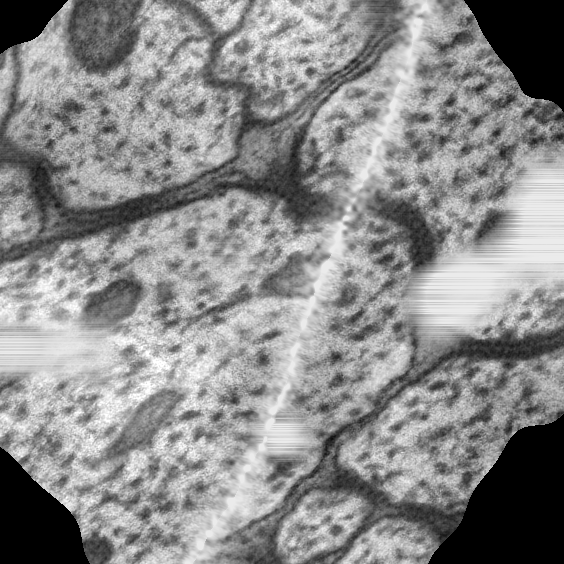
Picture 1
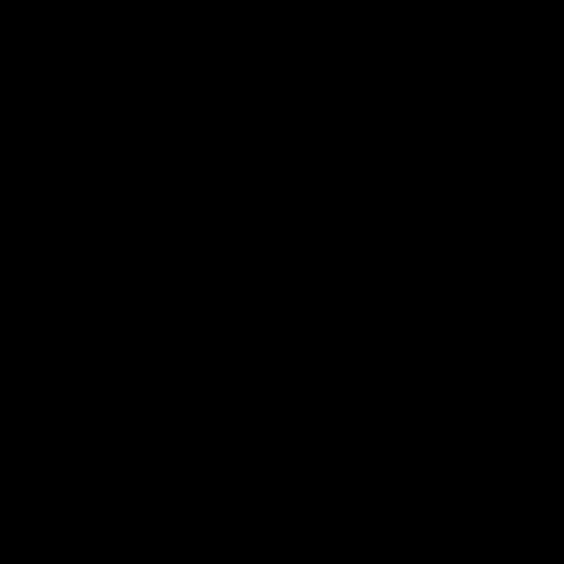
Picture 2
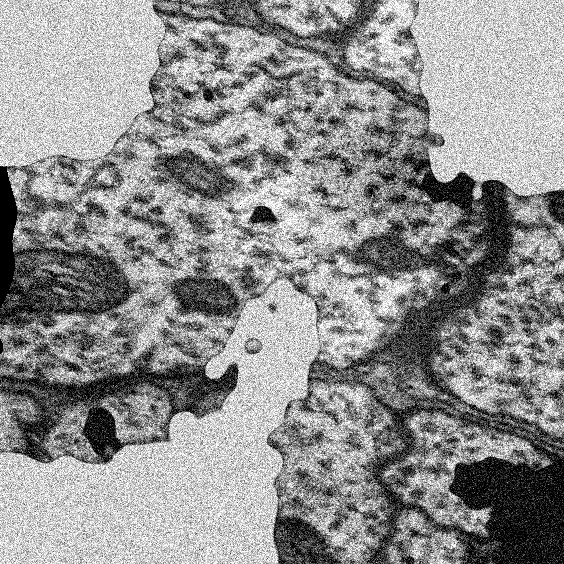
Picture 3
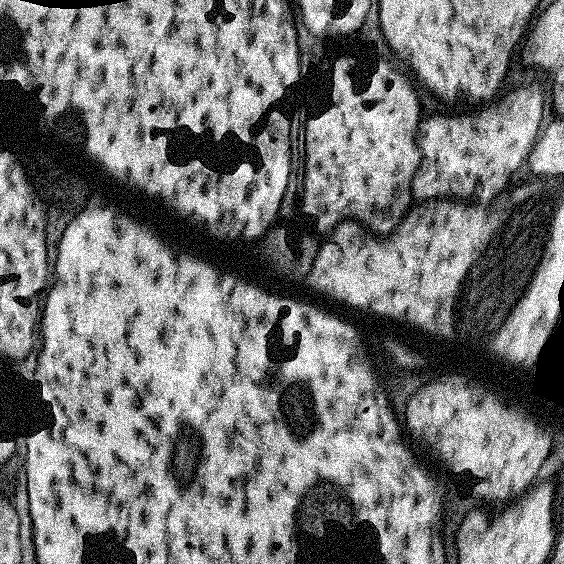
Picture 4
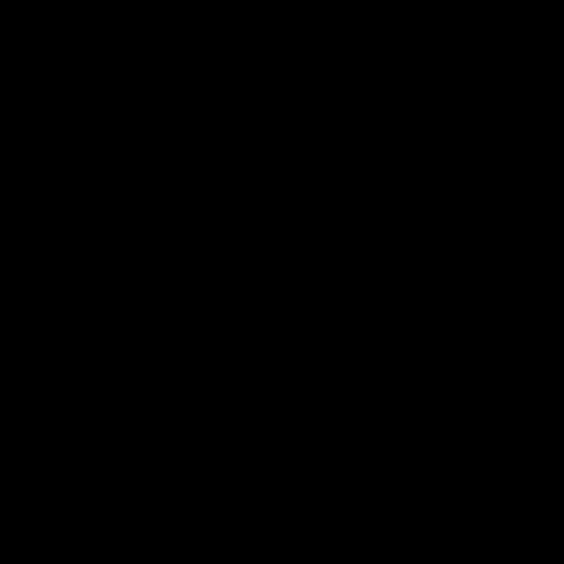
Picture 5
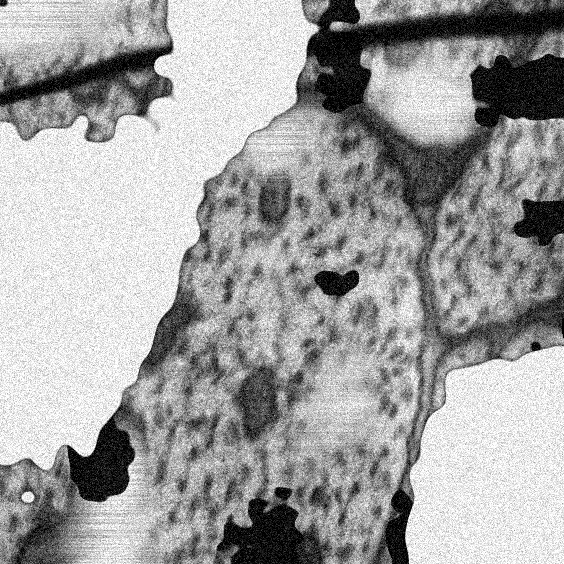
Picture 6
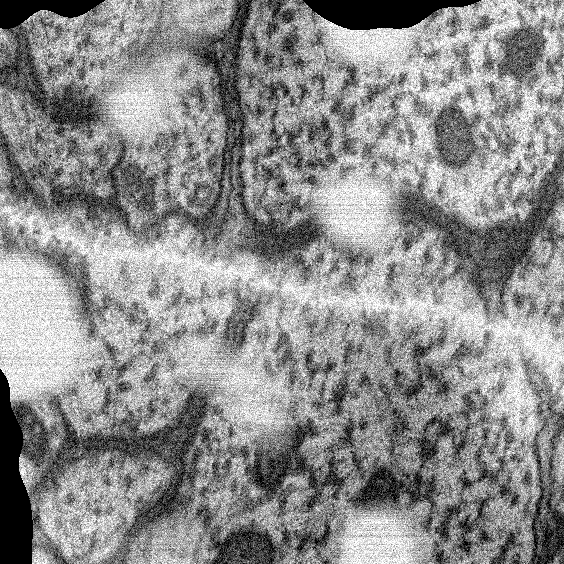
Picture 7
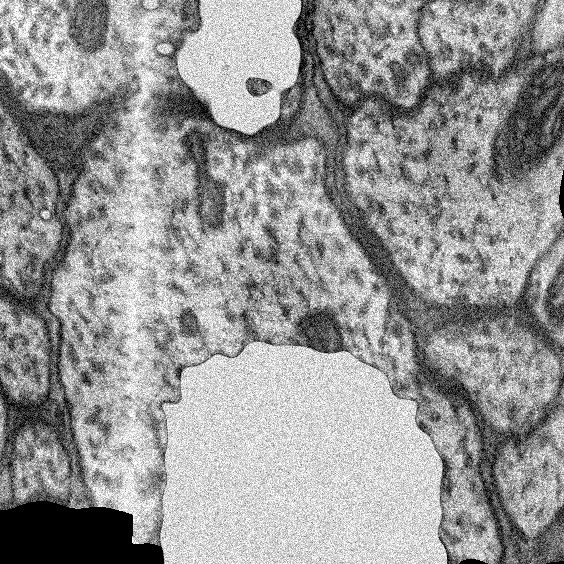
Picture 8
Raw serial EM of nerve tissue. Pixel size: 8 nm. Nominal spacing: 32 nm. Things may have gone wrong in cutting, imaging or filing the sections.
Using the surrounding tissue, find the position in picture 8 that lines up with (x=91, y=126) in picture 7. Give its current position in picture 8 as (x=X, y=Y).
(x=448, y=5)

